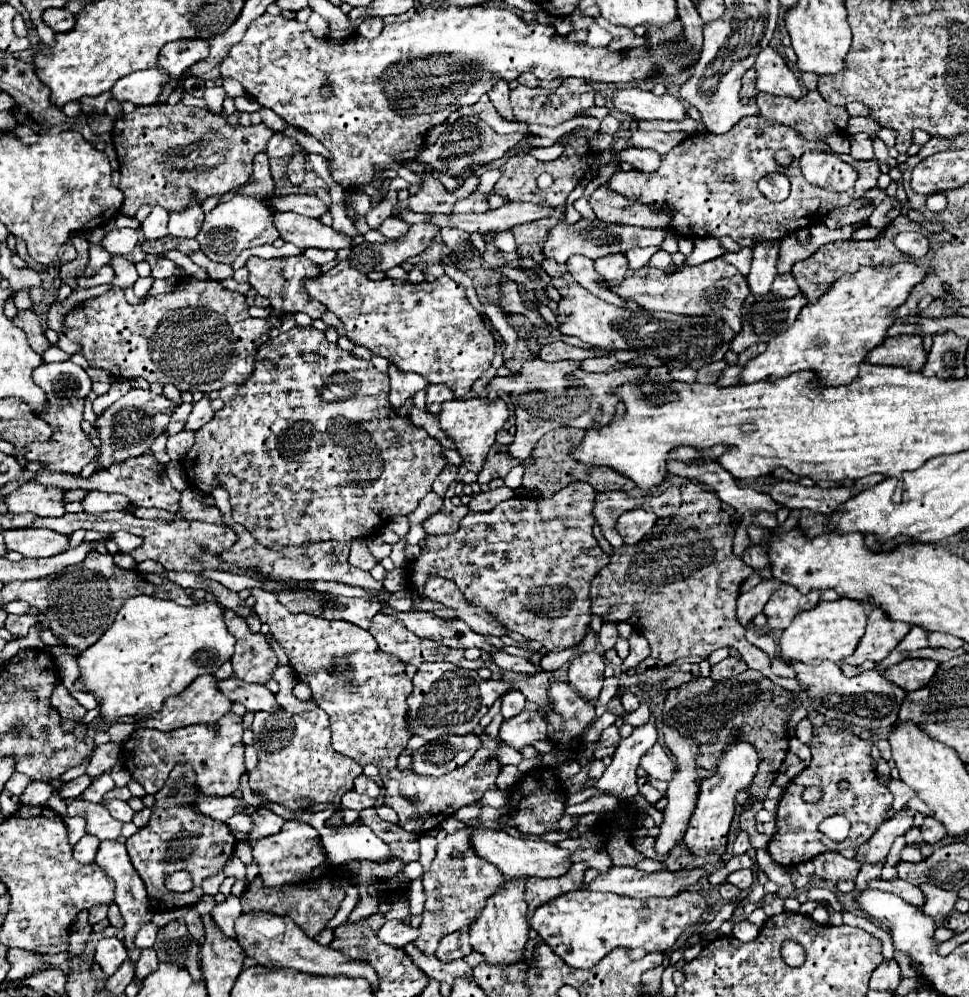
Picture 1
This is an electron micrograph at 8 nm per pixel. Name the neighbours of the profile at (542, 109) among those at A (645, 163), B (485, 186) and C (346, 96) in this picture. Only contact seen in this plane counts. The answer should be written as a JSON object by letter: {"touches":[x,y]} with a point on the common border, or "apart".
{"A":"apart","B":"apart","C":{"touches":[578,77]}}

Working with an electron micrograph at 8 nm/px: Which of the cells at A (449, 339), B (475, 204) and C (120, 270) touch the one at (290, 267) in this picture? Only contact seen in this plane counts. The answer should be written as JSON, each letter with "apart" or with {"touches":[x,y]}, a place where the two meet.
{"A":{"touches":[308,293]},"B":"apart","C":"apart"}

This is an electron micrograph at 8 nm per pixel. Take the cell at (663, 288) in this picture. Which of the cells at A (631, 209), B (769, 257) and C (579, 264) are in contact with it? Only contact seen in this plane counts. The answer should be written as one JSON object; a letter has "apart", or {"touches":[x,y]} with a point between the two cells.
{"A":"apart","B":{"touches":[747,285]},"C":{"touches":[617,294]}}

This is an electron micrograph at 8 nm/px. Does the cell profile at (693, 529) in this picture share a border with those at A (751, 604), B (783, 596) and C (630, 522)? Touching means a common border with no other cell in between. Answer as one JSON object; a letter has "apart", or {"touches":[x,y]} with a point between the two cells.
{"A":{"touches":[736,613]},"B":"apart","C":{"touches":[644,537]}}

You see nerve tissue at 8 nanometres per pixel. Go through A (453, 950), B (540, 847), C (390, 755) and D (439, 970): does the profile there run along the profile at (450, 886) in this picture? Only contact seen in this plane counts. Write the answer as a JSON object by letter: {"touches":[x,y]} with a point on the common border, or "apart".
{"A":{"touches":[447,934]},"B":{"touches":[483,858]},"C":"apart","D":{"touches":[421,952]}}

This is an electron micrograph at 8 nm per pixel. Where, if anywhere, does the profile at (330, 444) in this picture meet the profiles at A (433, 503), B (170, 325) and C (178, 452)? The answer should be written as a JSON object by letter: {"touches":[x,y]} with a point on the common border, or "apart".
{"A":{"touches":[419,502]},"B":{"touches":[251,372]},"C":{"touches":[190,447]}}

